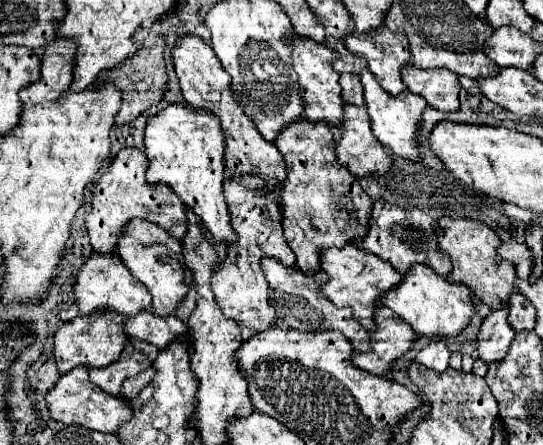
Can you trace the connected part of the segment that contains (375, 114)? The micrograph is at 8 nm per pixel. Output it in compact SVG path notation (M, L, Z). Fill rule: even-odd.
M365 68L361 70L361 84L365 88L365 106L369 110L369 116L371 116L371 128L373 128L373 134L375 138L391 148L393 154L401 156L401 158L409 158L411 162L417 162L419 160L419 152L417 152L417 122L421 120L421 112L423 112L423 106L427 104L425 98L421 94L413 94L411 90L405 90L397 96L385 92L379 82L375 80L375 76Z

